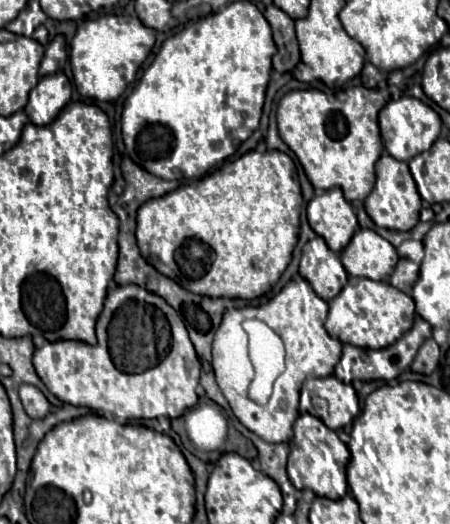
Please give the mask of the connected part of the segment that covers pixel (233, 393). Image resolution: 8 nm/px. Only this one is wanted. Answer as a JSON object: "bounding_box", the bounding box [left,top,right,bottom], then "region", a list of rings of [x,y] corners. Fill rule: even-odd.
{"bounding_box":[212,275,342,443],"region":[[[297,275],[268,303],[264,305],[248,305],[242,309],[230,309],[222,317],[218,331],[214,333],[212,342],[212,371],[218,379],[218,387],[228,399],[232,413],[246,429],[256,433],[268,443],[288,443],[292,439],[292,425],[299,416],[300,385],[308,375],[326,377],[334,373],[334,367],[342,355],[342,343],[328,335],[324,329],[324,321],[328,315],[328,303],[316,295],[316,291],[306,283],[306,279]],[[256,317],[264,321],[270,329],[274,329],[286,347],[286,371],[276,379],[274,393],[266,405],[256,405],[250,401],[250,383],[256,377],[250,349],[248,349],[248,333],[242,327],[244,319]]]}

